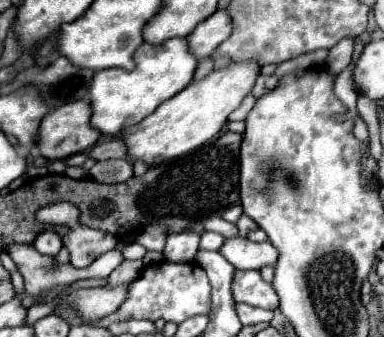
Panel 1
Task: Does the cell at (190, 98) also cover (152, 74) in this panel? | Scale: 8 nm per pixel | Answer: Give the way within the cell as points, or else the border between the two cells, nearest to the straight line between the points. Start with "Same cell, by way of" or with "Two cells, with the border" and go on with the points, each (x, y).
Two cells, with the border (132, 126), (153, 114), (160, 107), (160, 104), (163, 104), (166, 100), (171, 100), (176, 94), (183, 92), (193, 81)

